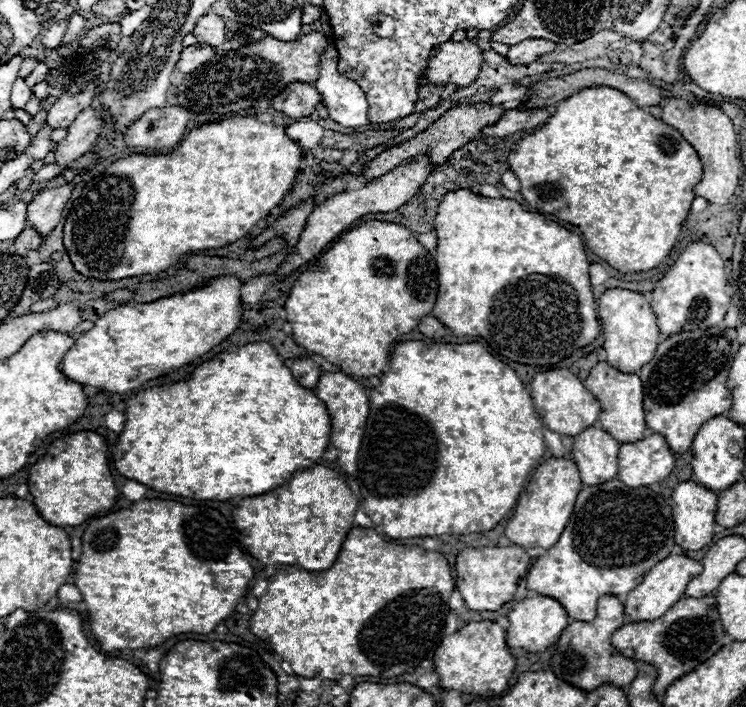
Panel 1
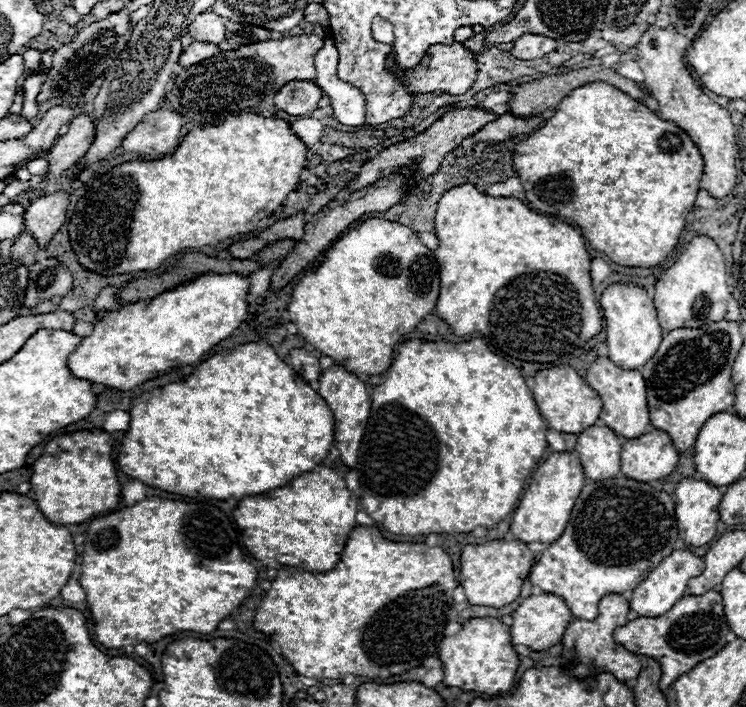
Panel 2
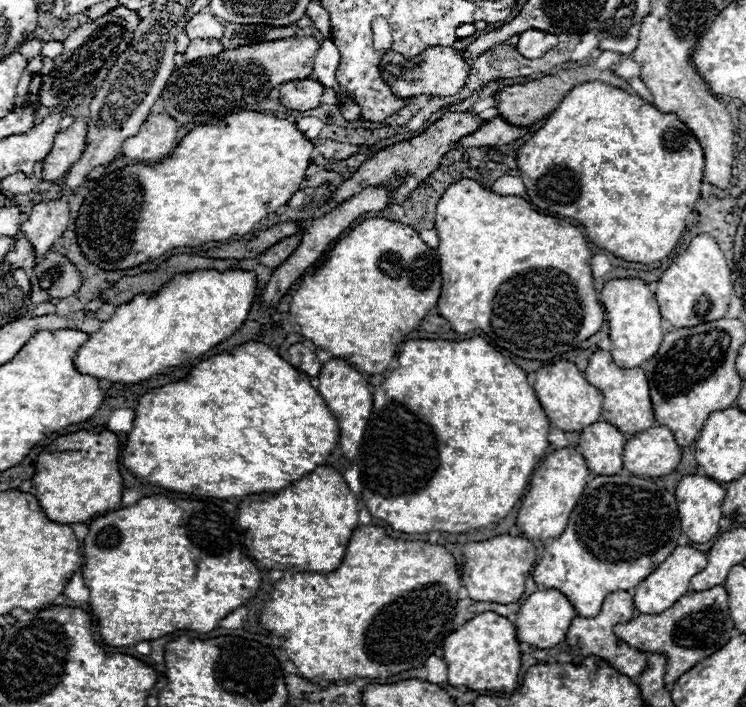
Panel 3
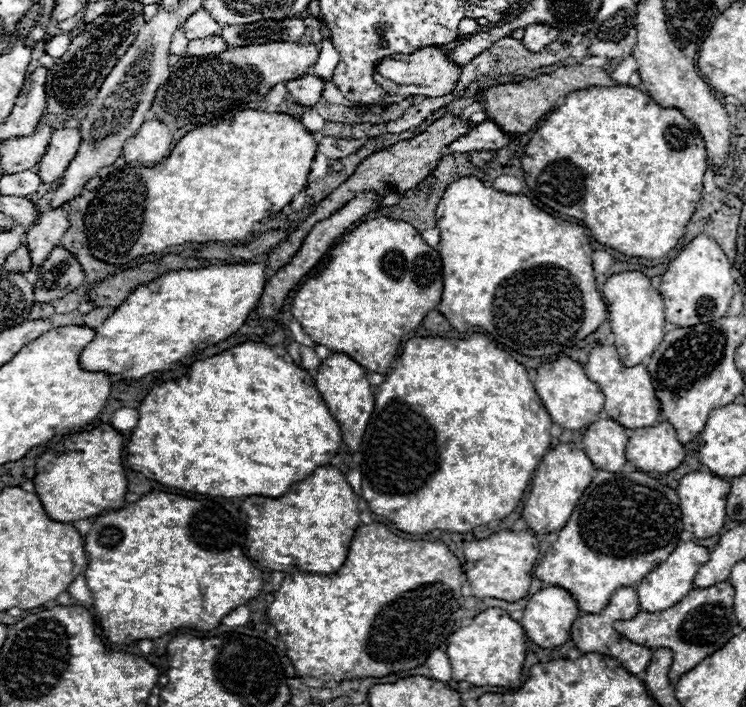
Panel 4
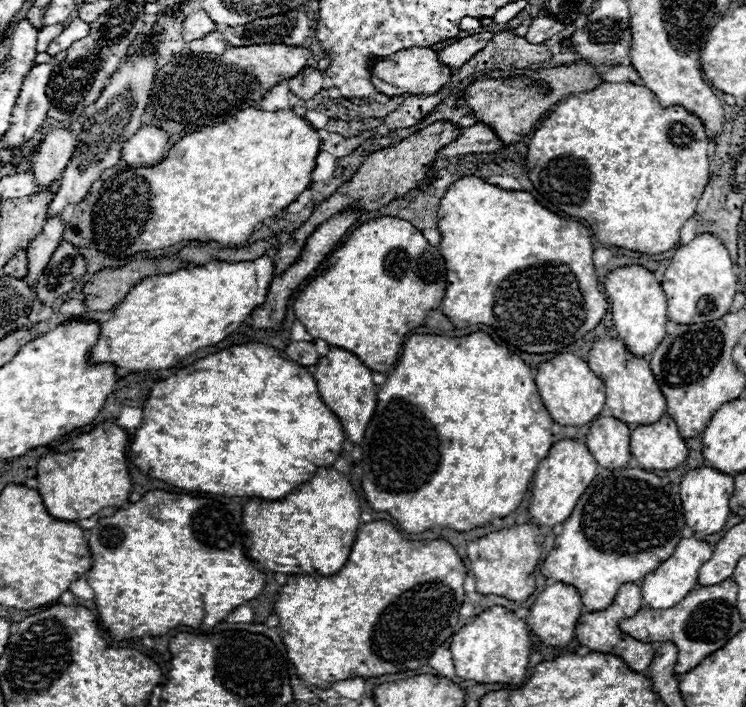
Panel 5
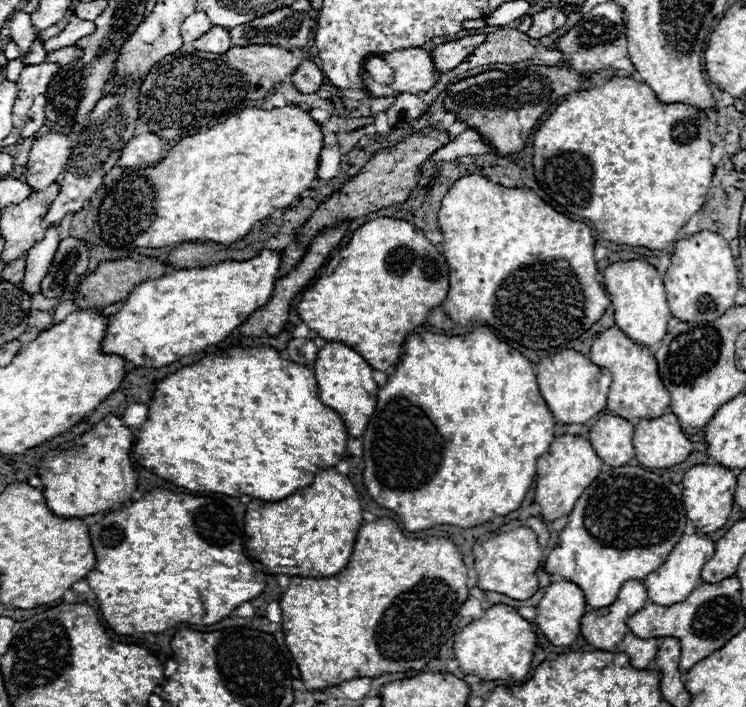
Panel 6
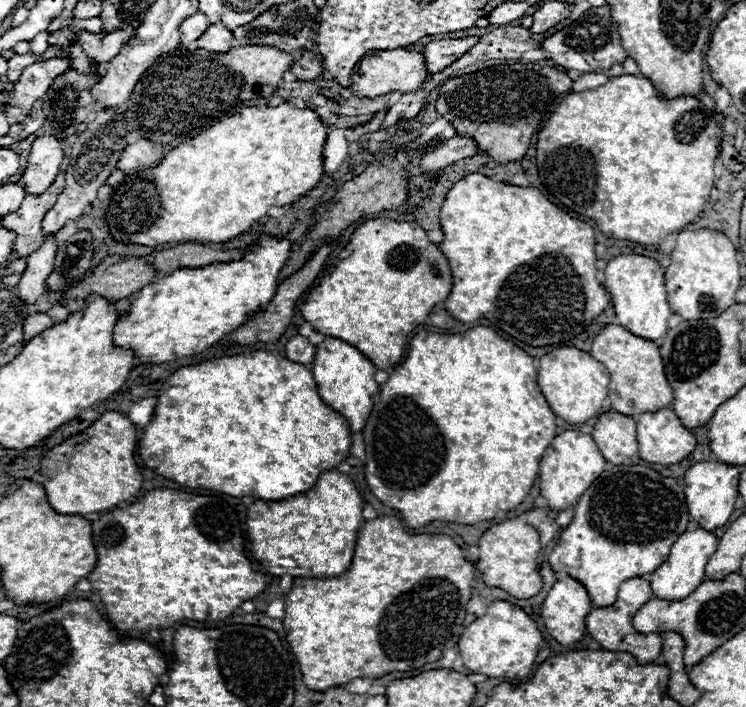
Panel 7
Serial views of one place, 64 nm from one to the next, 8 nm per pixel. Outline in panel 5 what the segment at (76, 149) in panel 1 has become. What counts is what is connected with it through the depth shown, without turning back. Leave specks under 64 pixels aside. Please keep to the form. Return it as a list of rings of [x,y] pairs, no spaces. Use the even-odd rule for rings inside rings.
[[[56,128],[52,132],[46,132],[30,168],[34,172],[34,178],[38,180],[38,186],[52,186],[52,182],[62,176],[66,164],[76,150],[76,144],[78,136],[70,130]]]

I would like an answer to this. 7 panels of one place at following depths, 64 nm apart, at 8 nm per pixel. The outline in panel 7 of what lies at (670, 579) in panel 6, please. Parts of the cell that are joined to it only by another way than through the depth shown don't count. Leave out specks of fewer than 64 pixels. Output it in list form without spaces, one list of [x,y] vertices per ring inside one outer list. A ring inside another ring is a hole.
[[[696,528],[694,532],[684,532],[672,546],[668,560],[646,576],[652,588],[652,596],[658,600],[682,600],[690,596],[704,582],[704,568],[710,556],[718,548],[718,538],[712,532]]]

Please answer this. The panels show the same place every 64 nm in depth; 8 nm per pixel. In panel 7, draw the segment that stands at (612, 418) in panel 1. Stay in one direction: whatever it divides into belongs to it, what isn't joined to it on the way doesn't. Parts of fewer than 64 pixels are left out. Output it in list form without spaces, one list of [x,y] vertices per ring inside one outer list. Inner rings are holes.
[[[610,324],[594,340],[590,356],[602,362],[610,372],[610,392],[608,398],[612,408],[624,416],[640,416],[644,412],[656,412],[672,402],[672,390],[664,376],[660,348],[654,342],[636,338],[626,328]]]

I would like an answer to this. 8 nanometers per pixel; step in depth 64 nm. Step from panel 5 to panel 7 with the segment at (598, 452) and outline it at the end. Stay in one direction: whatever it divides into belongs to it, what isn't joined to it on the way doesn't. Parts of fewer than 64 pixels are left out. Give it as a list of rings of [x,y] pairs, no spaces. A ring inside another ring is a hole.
[[[618,412],[602,414],[594,424],[592,438],[606,462],[612,462],[616,466],[638,452],[636,422],[630,416],[626,418]]]

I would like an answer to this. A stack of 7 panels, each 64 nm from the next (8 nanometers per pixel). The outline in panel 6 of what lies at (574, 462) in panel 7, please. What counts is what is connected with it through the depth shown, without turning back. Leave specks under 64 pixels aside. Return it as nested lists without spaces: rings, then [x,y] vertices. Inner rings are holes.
[[[564,434],[556,438],[546,452],[538,460],[538,472],[536,472],[536,504],[540,506],[540,518],[544,522],[554,522],[556,518],[570,514],[578,496],[596,480],[598,472],[602,468],[602,460],[594,454],[594,448],[588,440],[572,434]]]

